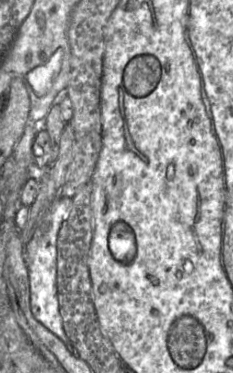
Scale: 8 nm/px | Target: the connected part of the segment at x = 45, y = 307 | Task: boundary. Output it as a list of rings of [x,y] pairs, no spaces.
[[[60,197],[55,200],[49,210],[44,213],[41,223],[35,229],[30,241],[25,244],[23,259],[28,269],[30,310],[33,317],[55,334],[64,343],[66,338],[62,318],[59,311],[56,285],[56,251],[57,237],[60,227],[66,220],[72,207],[72,199]]]

